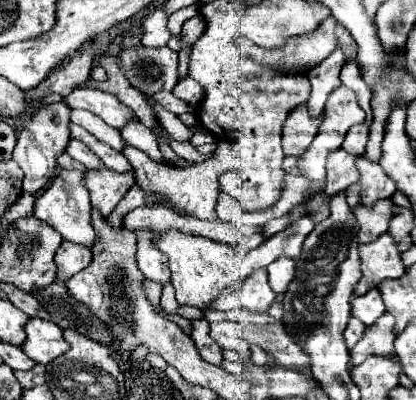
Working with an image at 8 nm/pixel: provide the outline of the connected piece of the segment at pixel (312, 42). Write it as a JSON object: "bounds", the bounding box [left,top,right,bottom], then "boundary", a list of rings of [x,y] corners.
{"bounds":[243,17,357,69],"boundary":[[[327,17],[313,33],[307,33],[305,37],[291,37],[287,41],[287,45],[281,47],[281,49],[261,49],[261,47],[257,47],[253,43],[247,43],[243,47],[243,55],[249,57],[249,59],[253,59],[255,63],[261,63],[261,65],[267,65],[267,67],[273,67],[273,69],[291,69],[291,67],[313,69],[327,55],[331,55],[335,49],[343,49],[347,61],[353,61],[355,55],[357,55],[357,43],[353,41],[351,33],[343,25],[339,25],[337,21],[333,21],[333,17]]]}

